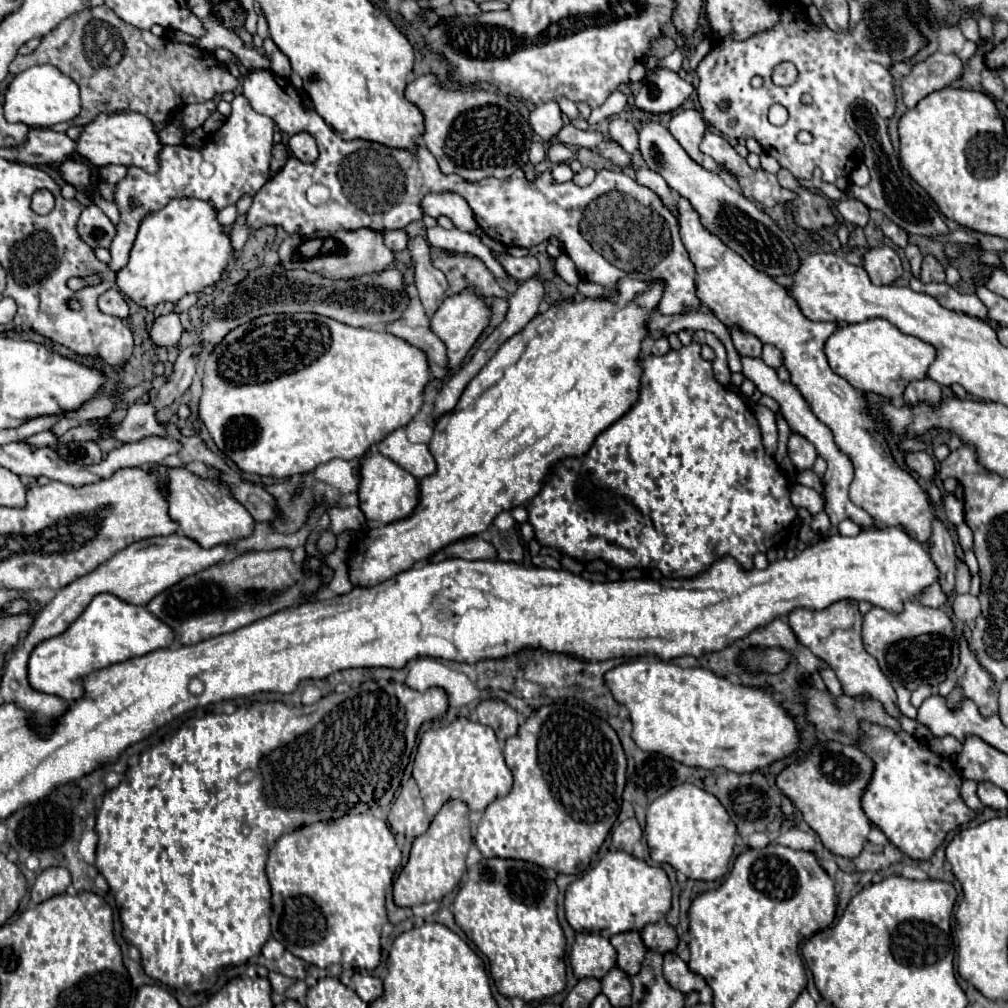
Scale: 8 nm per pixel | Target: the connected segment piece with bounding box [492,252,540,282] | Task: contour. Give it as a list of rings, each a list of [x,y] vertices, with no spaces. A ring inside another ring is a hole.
[[[492,252],[492,256],[502,264],[502,268],[504,268],[512,278],[516,278],[516,280],[520,280],[520,282],[536,276],[538,270],[540,270],[540,264],[538,264],[536,256],[514,258],[514,256],[510,256],[510,254],[496,254],[496,252]]]

